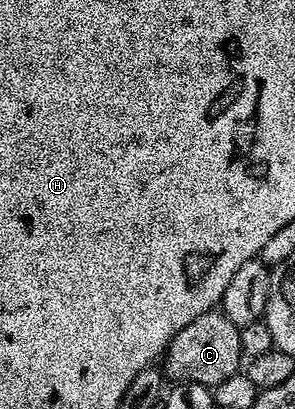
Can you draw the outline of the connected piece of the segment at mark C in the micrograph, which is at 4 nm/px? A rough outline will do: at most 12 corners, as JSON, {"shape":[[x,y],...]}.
{"shape":[[217,309],[180,328],[164,374],[212,388],[239,373],[242,331]]}

